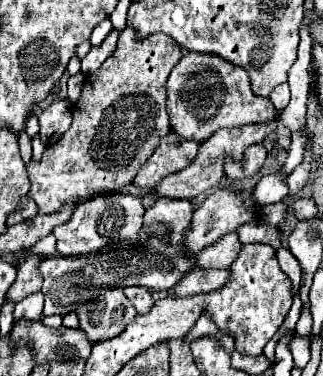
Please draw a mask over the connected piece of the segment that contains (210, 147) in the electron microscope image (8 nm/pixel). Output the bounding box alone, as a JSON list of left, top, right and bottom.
[155,120,277,200]

